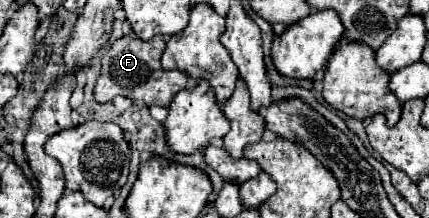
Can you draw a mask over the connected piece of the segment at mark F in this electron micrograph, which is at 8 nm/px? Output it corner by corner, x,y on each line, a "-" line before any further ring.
133,33
123,35
101,57
101,75
93,87
93,97
97,103
109,103
113,97
121,95
131,99
133,103
143,103
147,107
161,105
167,107
175,93
187,87
187,75
181,71
163,71
161,69
161,53
165,49
163,35
157,35
149,41
141,41
133,37

